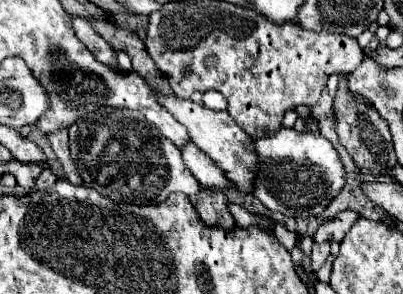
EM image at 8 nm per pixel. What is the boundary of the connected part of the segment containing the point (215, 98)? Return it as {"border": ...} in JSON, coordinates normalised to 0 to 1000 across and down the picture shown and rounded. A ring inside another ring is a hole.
{"border":[[[516,310],[504,323],[504,354],[531,378],[563,378],[558,330],[543,310]]]}

